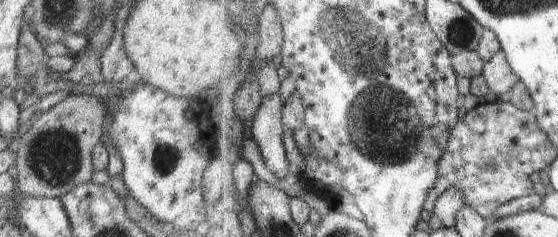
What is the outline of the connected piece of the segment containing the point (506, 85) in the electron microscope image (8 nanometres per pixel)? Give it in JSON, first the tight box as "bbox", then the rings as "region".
{"bbox":[484,50,520,95],"region":[[[501,50],[493,60],[486,62],[484,75],[492,92],[497,95],[511,92],[520,81],[520,76],[513,70],[504,50]]]}

